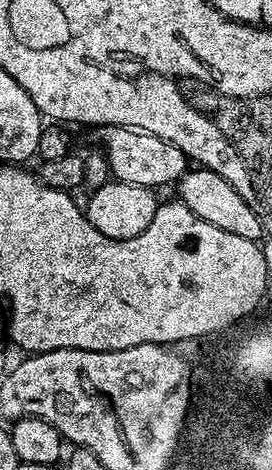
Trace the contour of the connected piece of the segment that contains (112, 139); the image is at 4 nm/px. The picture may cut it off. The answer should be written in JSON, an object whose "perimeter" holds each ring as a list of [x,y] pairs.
{"perimeter":[[[103,126],[99,134],[105,145],[101,145],[103,153],[109,159],[109,173],[118,182],[150,188],[172,187],[190,169],[190,159],[185,157],[182,150],[154,134],[132,130],[129,126]]]}

